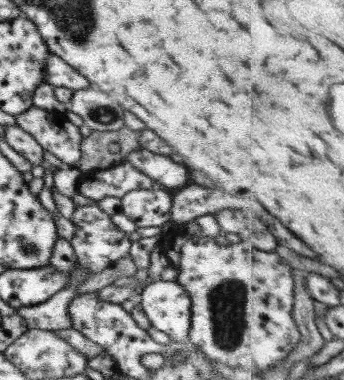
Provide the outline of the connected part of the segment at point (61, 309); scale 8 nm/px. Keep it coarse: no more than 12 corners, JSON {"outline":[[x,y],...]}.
{"outline":[[77,268],[47,301],[17,309],[27,329],[71,329],[69,307],[88,278]]}

